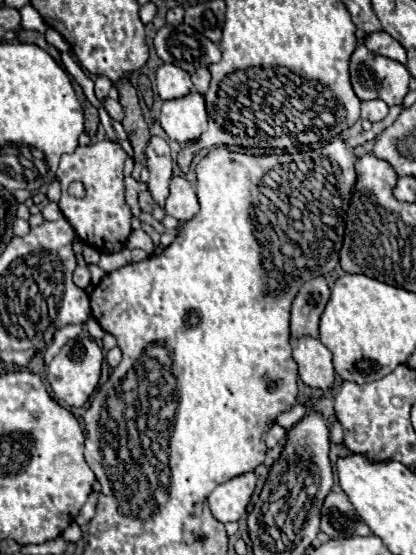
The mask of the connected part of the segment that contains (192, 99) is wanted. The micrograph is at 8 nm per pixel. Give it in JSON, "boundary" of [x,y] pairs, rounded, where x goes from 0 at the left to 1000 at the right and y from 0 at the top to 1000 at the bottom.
{"boundary":[[[457,166],[423,180],[399,180],[385,205],[385,223],[409,252],[433,259],[476,249],[495,231],[495,191],[481,166]]]}

